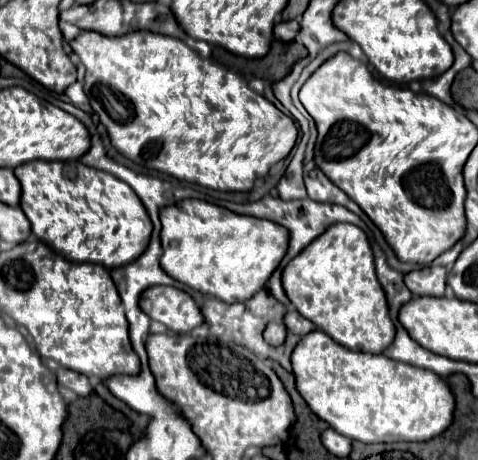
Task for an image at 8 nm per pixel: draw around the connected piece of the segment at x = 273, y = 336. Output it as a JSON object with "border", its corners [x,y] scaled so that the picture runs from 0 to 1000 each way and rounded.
{"border":[[[567,700],[567,704],[559,704],[559,713],[550,717],[550,739],[563,743],[567,752],[584,752],[584,748],[592,748],[596,726],[600,726],[600,717],[596,717],[592,704]]]}

